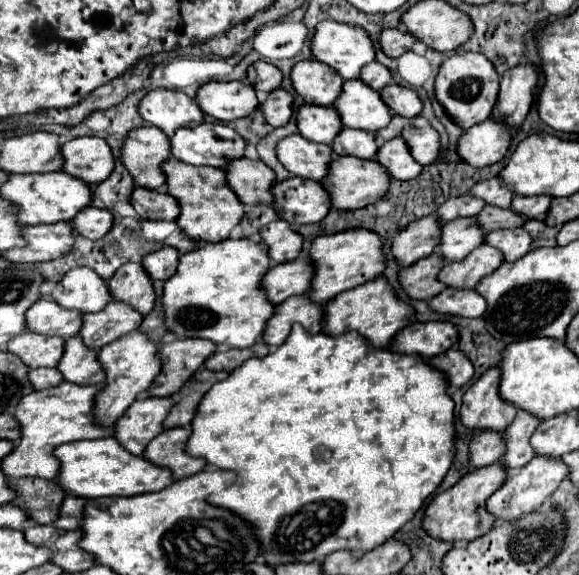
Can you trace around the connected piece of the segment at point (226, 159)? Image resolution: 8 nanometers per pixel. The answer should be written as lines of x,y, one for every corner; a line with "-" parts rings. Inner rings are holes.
204,122
196,128
178,128
176,134
170,138
170,142
172,142
172,156
176,160
194,166
206,164
214,168
226,168
232,160
242,158
246,148
244,138
224,122

